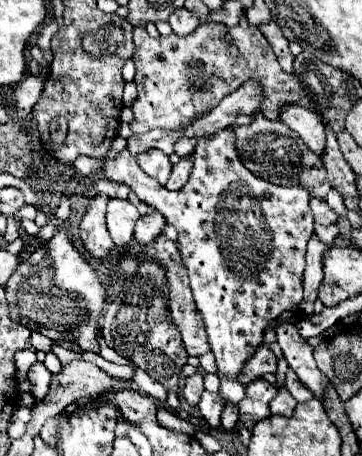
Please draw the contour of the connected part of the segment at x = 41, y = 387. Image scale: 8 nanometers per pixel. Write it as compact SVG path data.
M37 361L37 363L31 367L31 371L27 373L27 379L29 379L29 383L31 383L31 391L29 391L29 393L33 395L35 403L43 401L43 397L45 397L47 391L49 391L49 383L51 383L51 373L47 371L47 367Z

